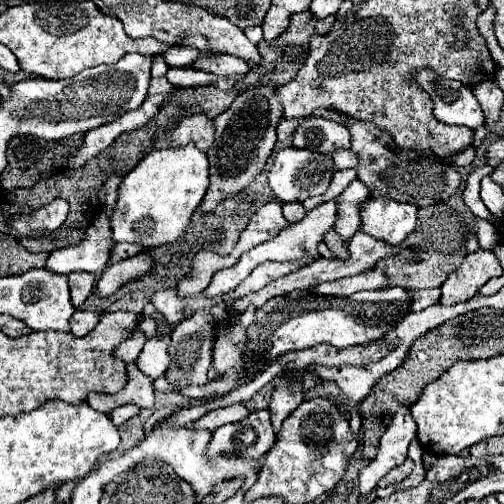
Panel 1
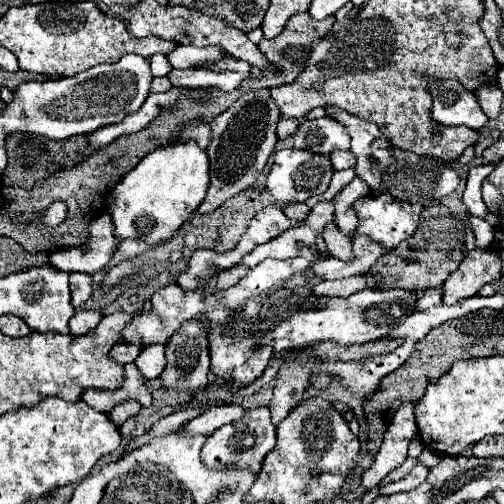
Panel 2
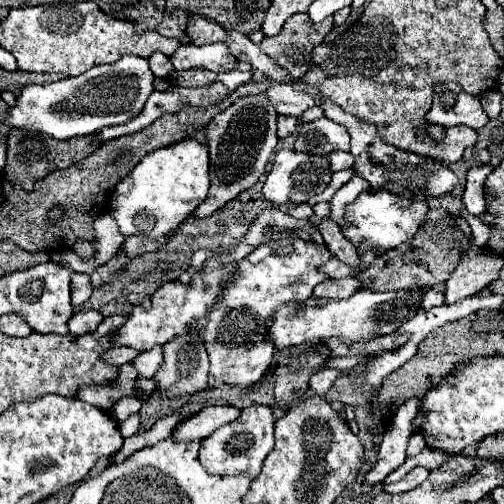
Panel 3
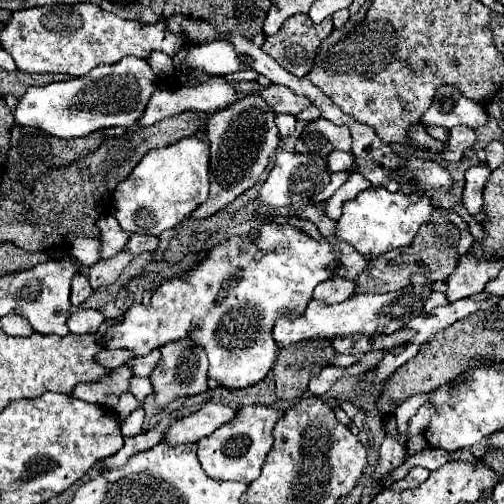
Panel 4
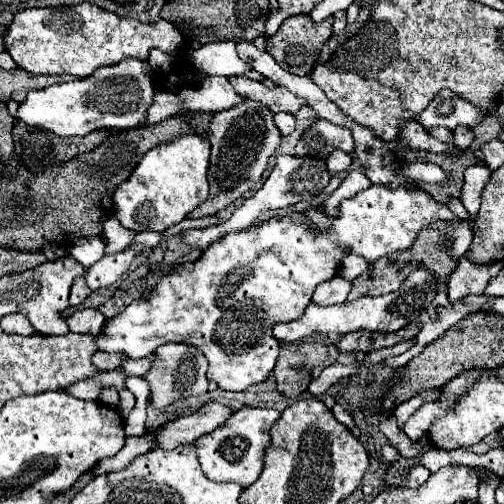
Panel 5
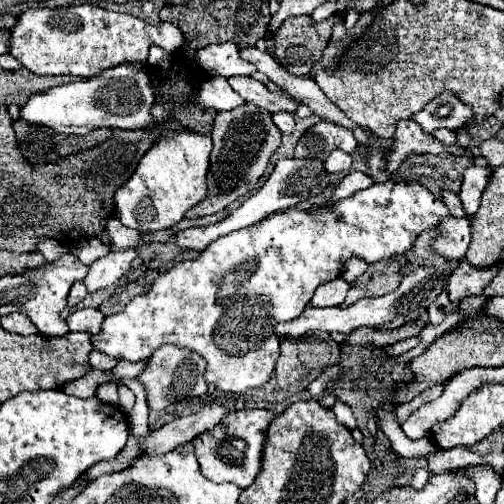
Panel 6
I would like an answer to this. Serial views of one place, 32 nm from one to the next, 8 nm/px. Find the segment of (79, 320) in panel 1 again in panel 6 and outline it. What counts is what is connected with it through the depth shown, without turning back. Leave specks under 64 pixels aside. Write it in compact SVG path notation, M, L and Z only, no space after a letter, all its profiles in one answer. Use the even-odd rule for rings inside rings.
M82 308L72 312L66 322L70 326L70 332L88 332L88 334L96 334L100 332L100 324L104 320L104 314L100 310L94 308Z

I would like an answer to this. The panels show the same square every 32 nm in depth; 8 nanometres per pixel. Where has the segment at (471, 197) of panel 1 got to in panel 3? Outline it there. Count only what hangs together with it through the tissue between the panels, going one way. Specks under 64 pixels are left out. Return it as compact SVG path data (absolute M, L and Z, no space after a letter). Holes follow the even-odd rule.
M476 166L470 168L466 174L466 190L462 196L462 202L466 210L474 216L482 216L486 212L486 200L484 200L484 182L488 174L492 172L492 166Z

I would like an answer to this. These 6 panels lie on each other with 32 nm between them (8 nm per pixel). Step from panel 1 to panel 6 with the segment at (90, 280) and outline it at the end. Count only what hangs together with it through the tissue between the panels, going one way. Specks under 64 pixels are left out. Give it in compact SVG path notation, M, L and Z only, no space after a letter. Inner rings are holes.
M76 282L76 284L72 286L72 290L70 290L70 296L68 296L68 306L70 306L70 308L78 306L78 304L84 300L84 296L86 296L86 294L88 294L86 286L84 286L82 282Z

